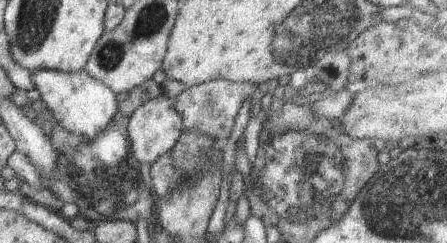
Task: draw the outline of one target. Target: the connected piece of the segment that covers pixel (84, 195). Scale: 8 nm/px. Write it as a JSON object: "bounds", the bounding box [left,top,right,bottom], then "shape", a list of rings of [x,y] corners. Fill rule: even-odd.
{"bounds":[21,79,164,225],"shape":[[[152,79],[139,84],[131,92],[118,94],[116,96],[118,110],[115,118],[95,138],[87,138],[65,130],[57,123],[47,104],[41,100],[23,106],[21,112],[27,114],[37,126],[41,126],[45,136],[53,142],[53,146],[59,152],[59,160],[53,174],[45,178],[40,176],[43,188],[51,191],[57,200],[61,200],[61,204],[77,204],[81,215],[95,225],[107,220],[134,221],[134,223],[141,219],[147,220],[153,213],[153,198],[142,180],[140,164],[130,148],[128,122],[131,114],[139,106],[159,98],[161,94],[164,94],[161,86]]]}

